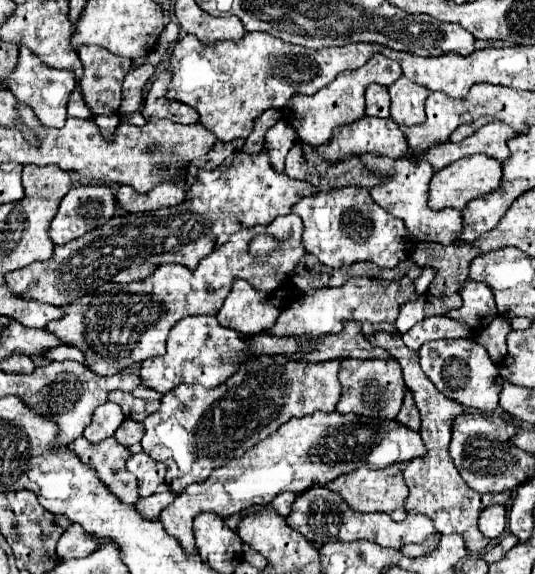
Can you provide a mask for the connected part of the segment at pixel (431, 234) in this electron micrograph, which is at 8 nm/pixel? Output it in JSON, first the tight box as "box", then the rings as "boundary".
{"box":[360,154,462,246],"boundary":[[[362,154],[360,158],[362,162],[366,162],[366,166],[370,166],[370,170],[382,170],[382,174],[390,174],[390,178],[386,178],[386,186],[378,186],[378,190],[370,190],[370,194],[376,204],[380,204],[392,216],[400,218],[416,240],[438,242],[442,246],[454,242],[454,238],[462,232],[462,226],[460,226],[462,214],[460,212],[432,212],[428,208],[428,184],[430,184],[430,178],[434,176],[434,170],[428,162],[414,164],[410,162],[410,158],[390,160],[390,158],[374,156],[374,154]]]}

